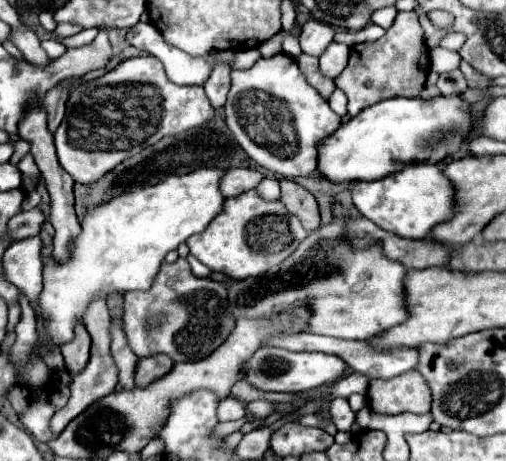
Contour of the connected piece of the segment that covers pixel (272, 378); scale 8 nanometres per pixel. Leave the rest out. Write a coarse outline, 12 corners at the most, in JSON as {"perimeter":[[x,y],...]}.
{"perimeter":[[280,347],[254,353],[246,381],[300,393],[336,383],[348,365]]}

